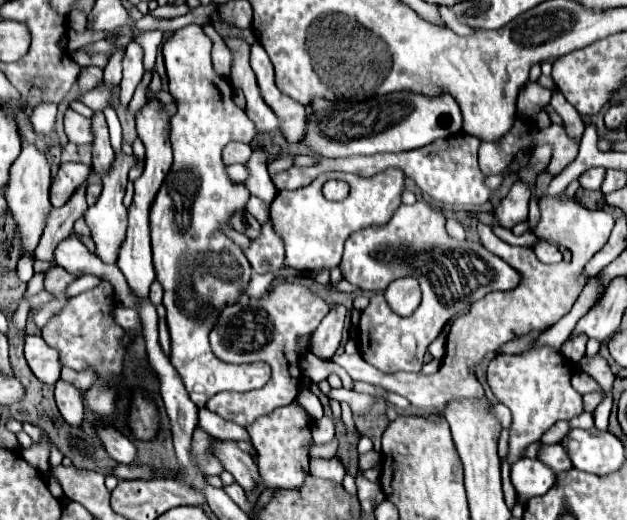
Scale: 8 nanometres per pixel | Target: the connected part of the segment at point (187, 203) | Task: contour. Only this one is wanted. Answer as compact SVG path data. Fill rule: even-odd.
M199 25L177 29L163 43L169 91L179 103L171 119L175 161L149 213L153 265L165 289L163 305L167 309L171 363L183 377L189 397L197 407L205 407L219 391L259 389L271 377L267 363L231 365L217 359L207 339L227 297L239 297L245 279L251 279L251 265L243 249L221 231L221 225L231 225L232 215L245 213L249 201L249 191L243 183L227 177L221 151L229 141L253 143L253 139L259 137L245 111L233 103L229 81L215 73L211 65L211 45L211 39ZM223 252L231 254L233 267L231 263L223 263Z

